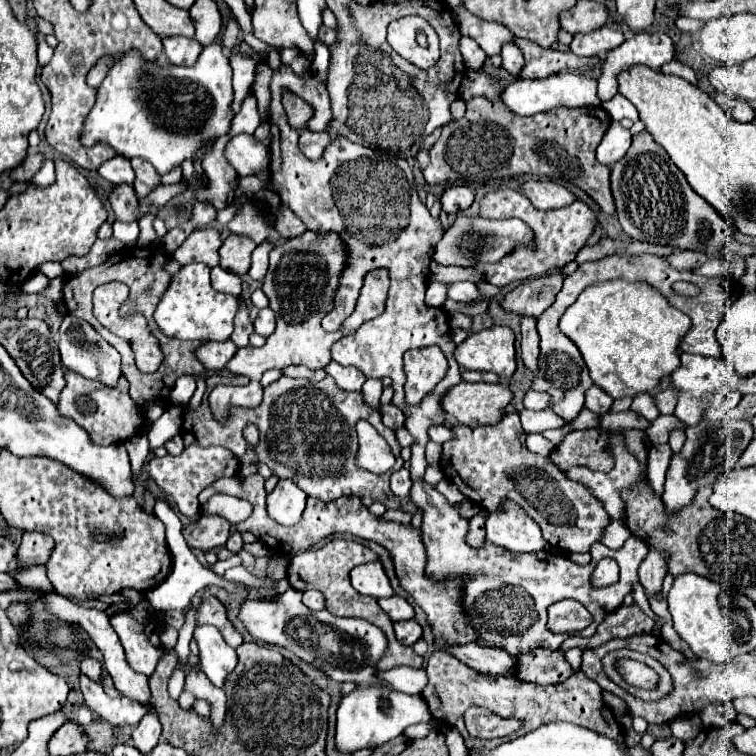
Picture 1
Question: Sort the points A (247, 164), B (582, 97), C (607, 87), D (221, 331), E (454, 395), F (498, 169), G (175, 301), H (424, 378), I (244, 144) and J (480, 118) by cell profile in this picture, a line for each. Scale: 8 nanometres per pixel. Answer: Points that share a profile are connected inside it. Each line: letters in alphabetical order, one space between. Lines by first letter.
A I
B
C
D G
E
F J
H

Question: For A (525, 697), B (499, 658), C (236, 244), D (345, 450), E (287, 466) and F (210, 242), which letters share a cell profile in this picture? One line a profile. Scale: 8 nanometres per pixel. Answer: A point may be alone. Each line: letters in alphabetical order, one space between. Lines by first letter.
A
B
C
D E
F

